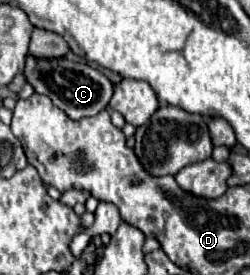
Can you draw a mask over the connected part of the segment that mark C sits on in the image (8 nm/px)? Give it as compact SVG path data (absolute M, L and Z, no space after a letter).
M28 54L26 66L24 66L24 78L34 88L36 94L48 96L72 120L96 116L98 112L106 110L110 96L114 94L114 84L102 72L90 68L86 62L74 62L74 60L66 60L66 58L42 60L42 58Z

